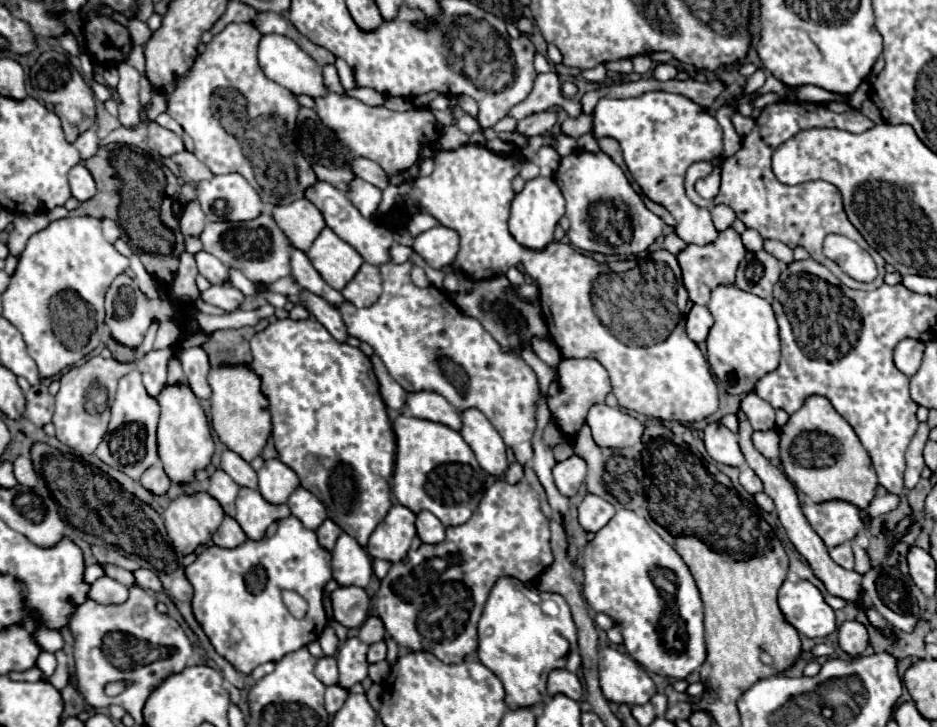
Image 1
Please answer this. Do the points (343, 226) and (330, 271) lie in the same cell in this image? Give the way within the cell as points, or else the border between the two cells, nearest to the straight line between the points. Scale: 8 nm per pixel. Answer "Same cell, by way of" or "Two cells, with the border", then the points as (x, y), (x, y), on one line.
Two cells, with the border (326, 226), (343, 241), (349, 243), (353, 249), (356, 249), (357, 253), (363, 257), (364, 262)

